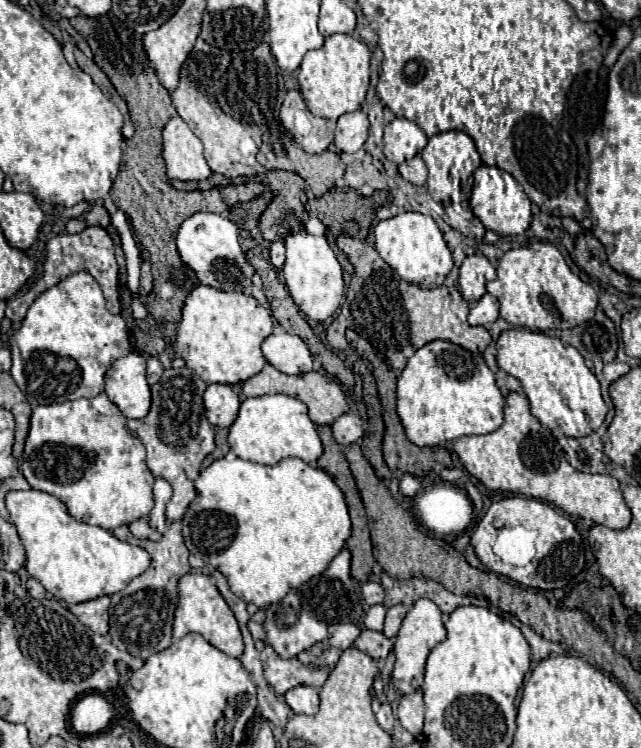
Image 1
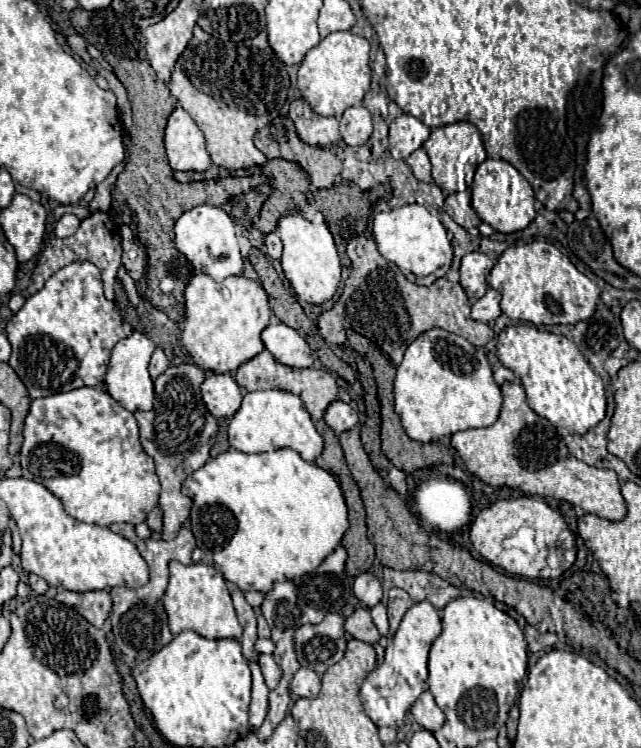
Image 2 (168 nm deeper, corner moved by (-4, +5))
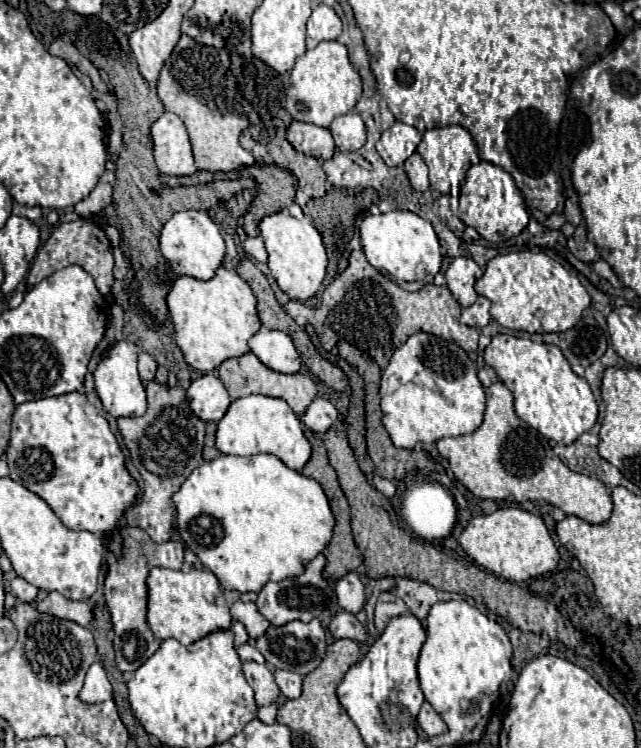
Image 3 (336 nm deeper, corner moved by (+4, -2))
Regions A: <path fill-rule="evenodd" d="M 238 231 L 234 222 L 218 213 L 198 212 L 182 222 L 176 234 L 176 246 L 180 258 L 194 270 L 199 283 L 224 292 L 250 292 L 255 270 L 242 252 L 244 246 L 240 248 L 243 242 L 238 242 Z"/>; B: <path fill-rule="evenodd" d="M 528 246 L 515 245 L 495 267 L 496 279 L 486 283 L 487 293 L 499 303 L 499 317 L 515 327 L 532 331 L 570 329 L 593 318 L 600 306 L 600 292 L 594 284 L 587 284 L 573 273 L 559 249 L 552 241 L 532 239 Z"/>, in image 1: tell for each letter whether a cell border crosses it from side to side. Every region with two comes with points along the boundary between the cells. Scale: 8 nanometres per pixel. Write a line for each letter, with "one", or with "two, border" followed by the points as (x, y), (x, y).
A: one
B: one

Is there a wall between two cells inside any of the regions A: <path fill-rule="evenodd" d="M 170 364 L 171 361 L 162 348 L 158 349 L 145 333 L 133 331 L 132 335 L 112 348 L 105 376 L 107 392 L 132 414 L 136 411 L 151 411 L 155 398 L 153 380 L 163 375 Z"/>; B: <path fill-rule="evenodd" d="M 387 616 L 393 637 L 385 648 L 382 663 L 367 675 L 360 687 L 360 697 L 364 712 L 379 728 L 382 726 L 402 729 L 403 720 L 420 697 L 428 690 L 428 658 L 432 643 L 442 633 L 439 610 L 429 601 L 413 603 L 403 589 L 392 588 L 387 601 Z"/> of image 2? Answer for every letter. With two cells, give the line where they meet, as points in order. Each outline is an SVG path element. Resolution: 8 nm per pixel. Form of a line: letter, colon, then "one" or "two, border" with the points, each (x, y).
A: two, border (157, 349), (151, 354), (148, 361), (148, 373), (152, 380)
B: two, border (413, 603), (403, 614), (394, 634)

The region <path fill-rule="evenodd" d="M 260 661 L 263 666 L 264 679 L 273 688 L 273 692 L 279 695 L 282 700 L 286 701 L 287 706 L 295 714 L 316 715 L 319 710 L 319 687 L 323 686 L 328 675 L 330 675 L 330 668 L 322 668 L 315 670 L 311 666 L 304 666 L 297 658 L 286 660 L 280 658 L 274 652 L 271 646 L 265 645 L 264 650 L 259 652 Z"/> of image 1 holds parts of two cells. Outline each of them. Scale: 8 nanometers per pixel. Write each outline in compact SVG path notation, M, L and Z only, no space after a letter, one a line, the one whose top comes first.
M267 645L262 652L259 652L259 657L263 666L264 679L273 688L273 692L280 697L299 684L321 687L331 672L330 668L315 670L311 666L304 666L298 657L288 660L280 658L273 648Z
M299 684L281 696L295 714L316 715L319 710L319 687Z

